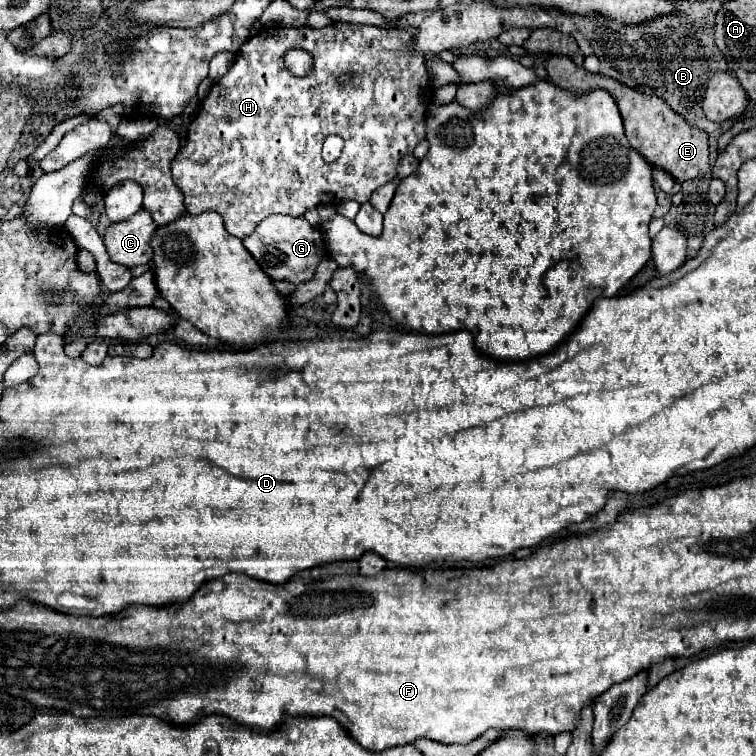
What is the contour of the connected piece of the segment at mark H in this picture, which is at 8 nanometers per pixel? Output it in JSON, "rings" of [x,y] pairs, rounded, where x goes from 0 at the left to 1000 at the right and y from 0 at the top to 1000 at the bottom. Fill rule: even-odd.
{"rings":[[[440,29],[438,34],[430,34],[425,40],[409,37],[409,34],[403,34],[403,37],[351,37],[343,45],[337,45],[335,50],[329,50],[321,58],[321,63],[316,63],[313,77],[311,77],[308,87],[303,90],[303,95],[279,114],[276,124],[266,135],[266,143],[263,143],[261,153],[250,164],[245,193],[234,201],[234,206],[231,206],[229,217],[226,217],[229,238],[239,249],[239,254],[245,257],[247,280],[255,283],[255,286],[263,286],[269,280],[290,280],[295,286],[300,307],[321,317],[324,312],[329,312],[340,302],[340,296],[345,291],[351,291],[358,283],[401,286],[403,278],[409,278],[414,272],[422,272],[425,267],[438,270],[438,272],[448,272],[454,265],[470,265],[475,270],[488,267],[488,259],[491,259],[493,251],[499,251],[501,246],[517,241],[525,233],[522,222],[525,222],[528,212],[533,206],[544,204],[546,196],[554,190],[554,185],[562,183],[562,146],[565,146],[565,140],[570,135],[570,130],[567,130],[570,108],[567,108],[567,101],[565,101],[565,93],[562,93],[562,79],[549,79],[549,82],[546,79],[533,79],[533,69],[528,69],[528,63],[533,63],[533,58],[538,58],[538,53],[544,53],[544,42],[538,37],[512,40],[512,37],[501,37],[501,34],[459,32],[459,29]],[[382,63],[398,63],[398,66],[406,66],[409,71],[414,71],[417,90],[414,90],[411,101],[390,103],[374,90],[374,71]],[[501,87],[512,90],[512,95],[504,98]],[[459,93],[475,95],[475,106],[467,106],[464,111],[446,111],[446,101],[451,95],[459,95]],[[438,177],[451,180],[456,193],[454,193],[451,206],[443,214],[430,214],[427,206],[425,206],[425,193],[427,193],[427,185],[433,180],[438,180]]]}

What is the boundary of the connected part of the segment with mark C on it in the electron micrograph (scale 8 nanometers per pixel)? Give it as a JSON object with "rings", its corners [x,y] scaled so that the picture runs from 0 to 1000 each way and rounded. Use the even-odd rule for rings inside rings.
{"rings":[[[192,275],[179,280],[165,294],[147,296],[136,312],[144,341],[168,354],[181,349],[197,349],[202,341],[200,315],[205,304],[208,299],[200,288],[200,280]]]}

